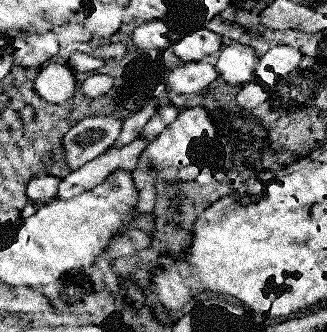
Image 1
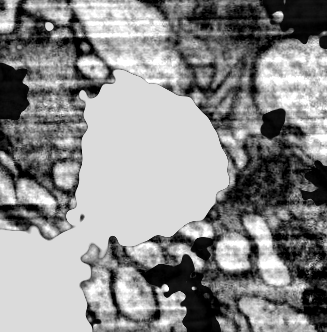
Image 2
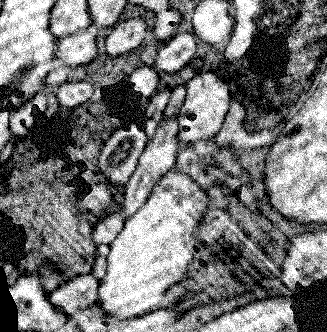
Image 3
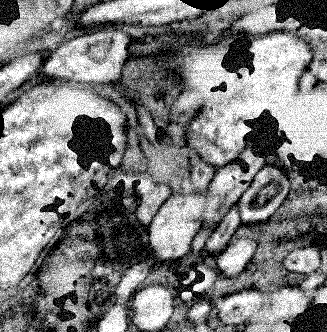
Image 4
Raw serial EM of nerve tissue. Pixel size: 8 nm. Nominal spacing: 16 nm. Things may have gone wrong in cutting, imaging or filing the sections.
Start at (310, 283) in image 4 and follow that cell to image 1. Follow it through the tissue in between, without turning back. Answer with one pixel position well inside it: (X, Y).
(74, 31)

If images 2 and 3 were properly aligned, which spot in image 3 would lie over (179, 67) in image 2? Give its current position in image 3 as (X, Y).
(192, 213)

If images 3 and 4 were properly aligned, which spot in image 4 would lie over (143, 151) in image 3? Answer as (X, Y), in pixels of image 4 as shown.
(244, 191)

